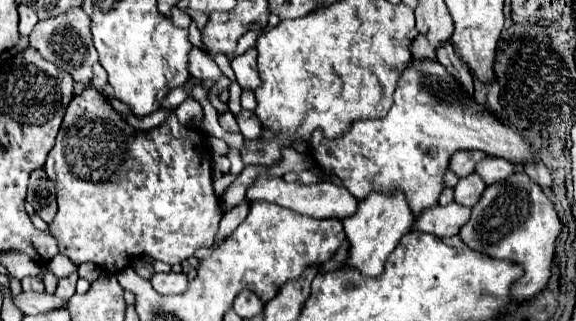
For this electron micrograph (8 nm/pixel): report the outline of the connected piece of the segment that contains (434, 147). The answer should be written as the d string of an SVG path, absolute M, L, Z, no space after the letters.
M414 59L408 63L396 83L394 105L386 117L358 119L346 129L342 137L336 139L328 139L324 137L322 129L316 129L308 139L308 149L318 167L326 175L338 177L342 185L350 189L350 193L354 193L356 199L364 199L372 191L402 189L414 215L418 215L418 209L426 209L426 205L436 205L438 195L444 189L442 177L454 151L484 151L490 157L502 157L510 161L518 169L522 167L522 163L538 159L534 145L518 129L510 127L496 113L492 113L488 105L482 105L474 99L474 95L468 95L462 83L452 77L438 59Z

